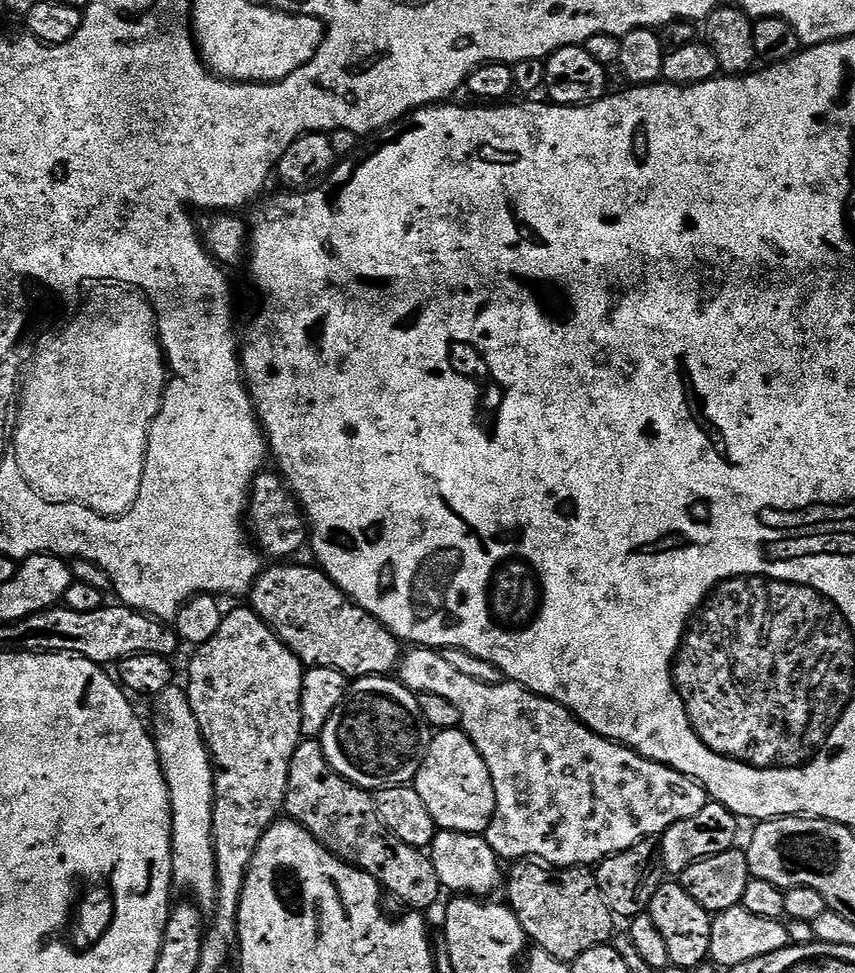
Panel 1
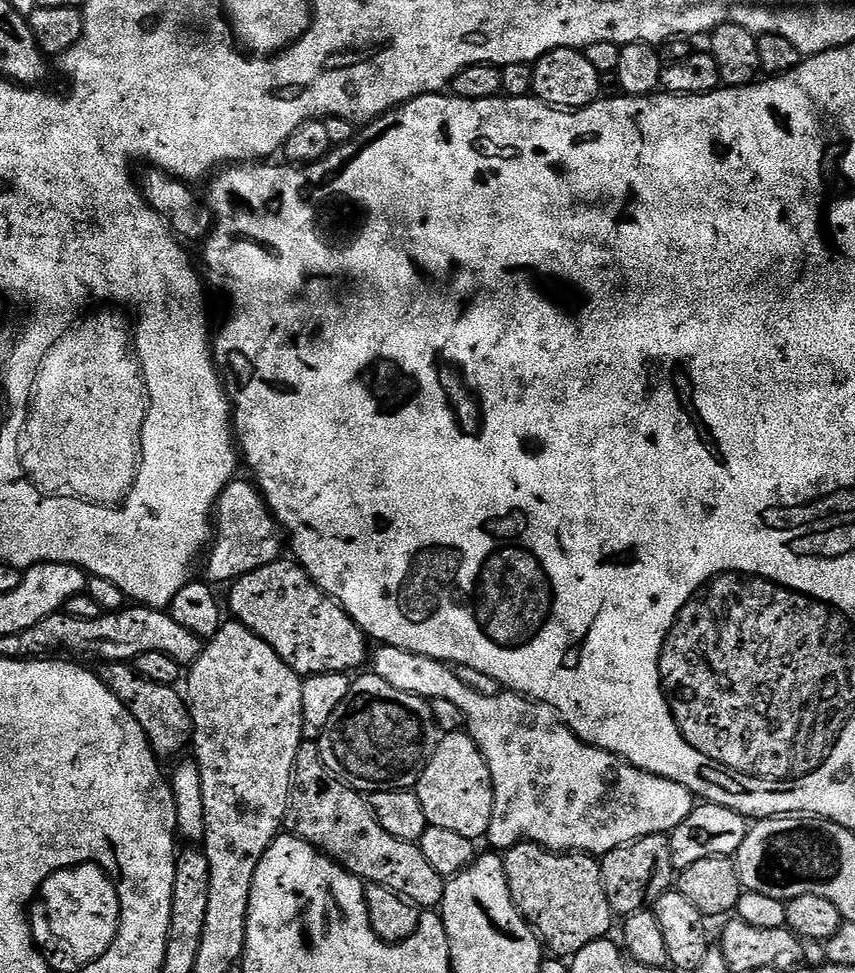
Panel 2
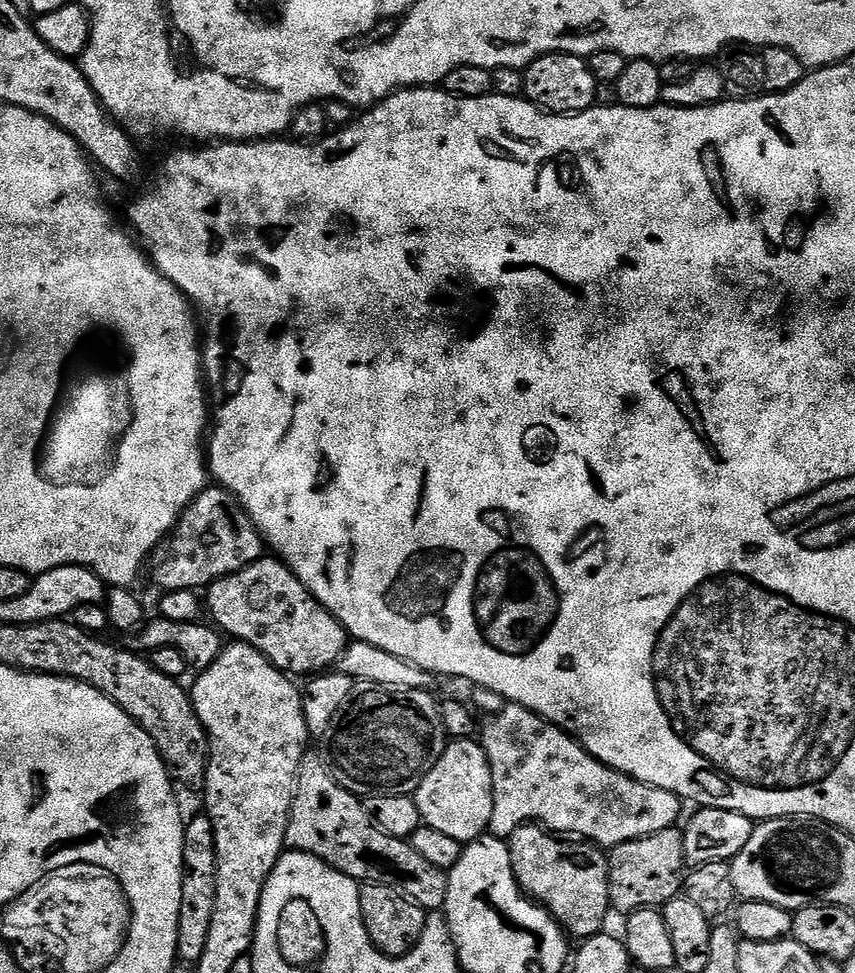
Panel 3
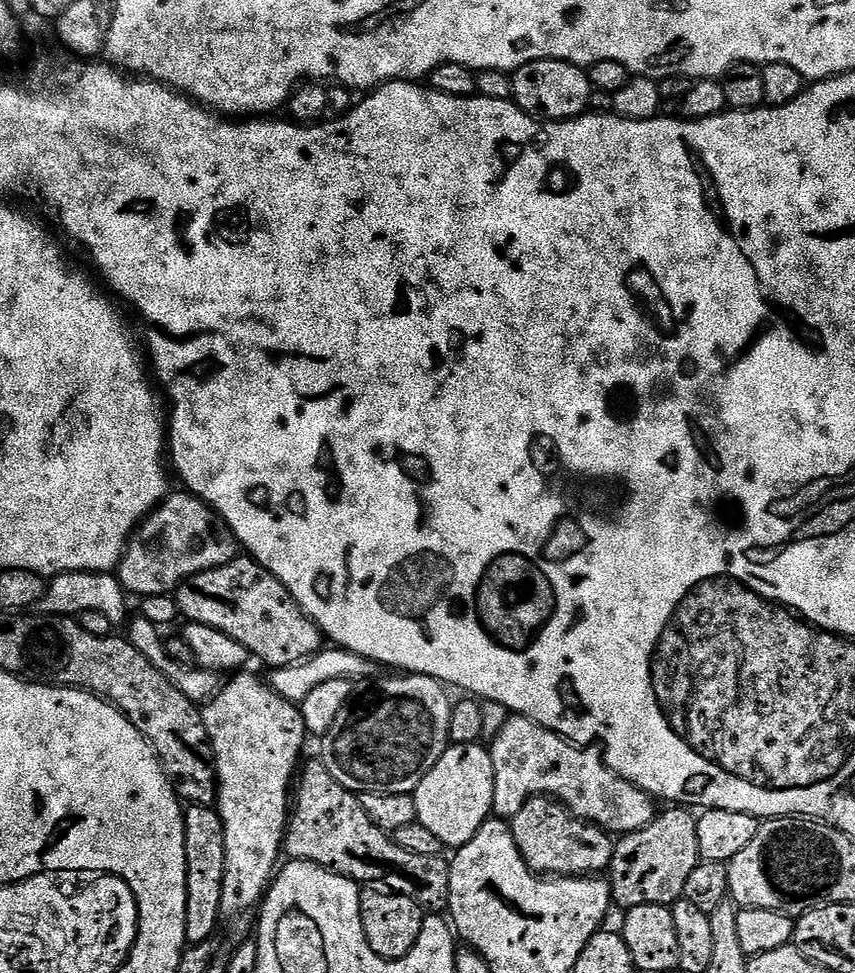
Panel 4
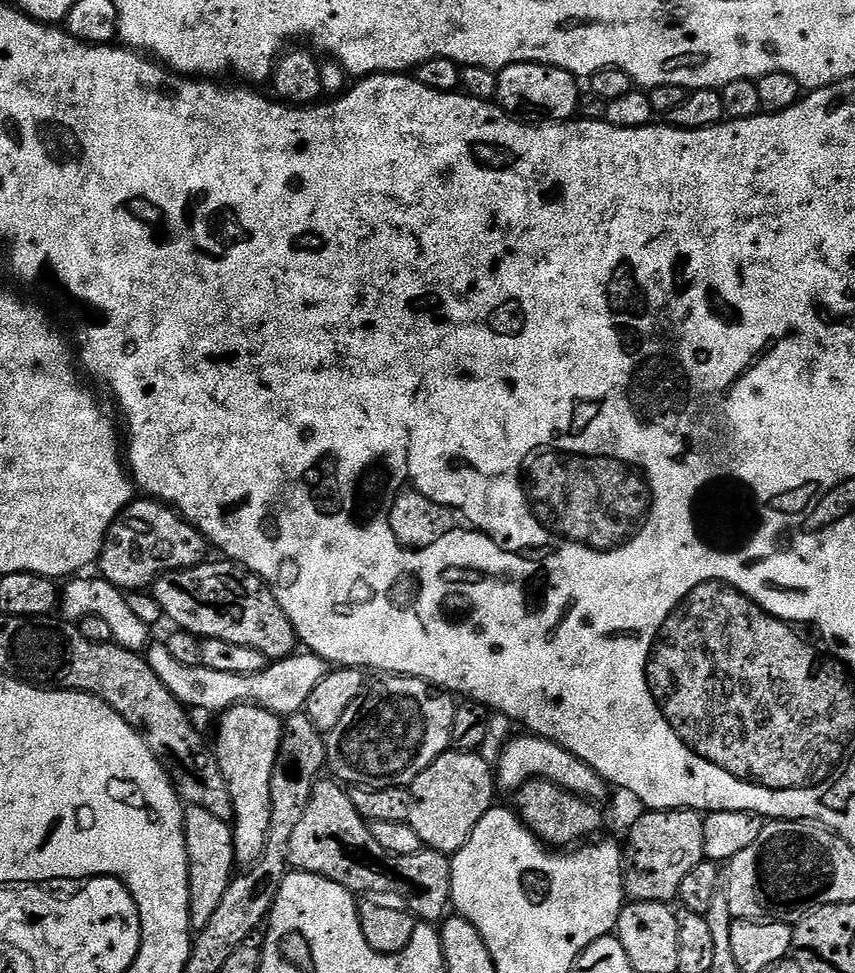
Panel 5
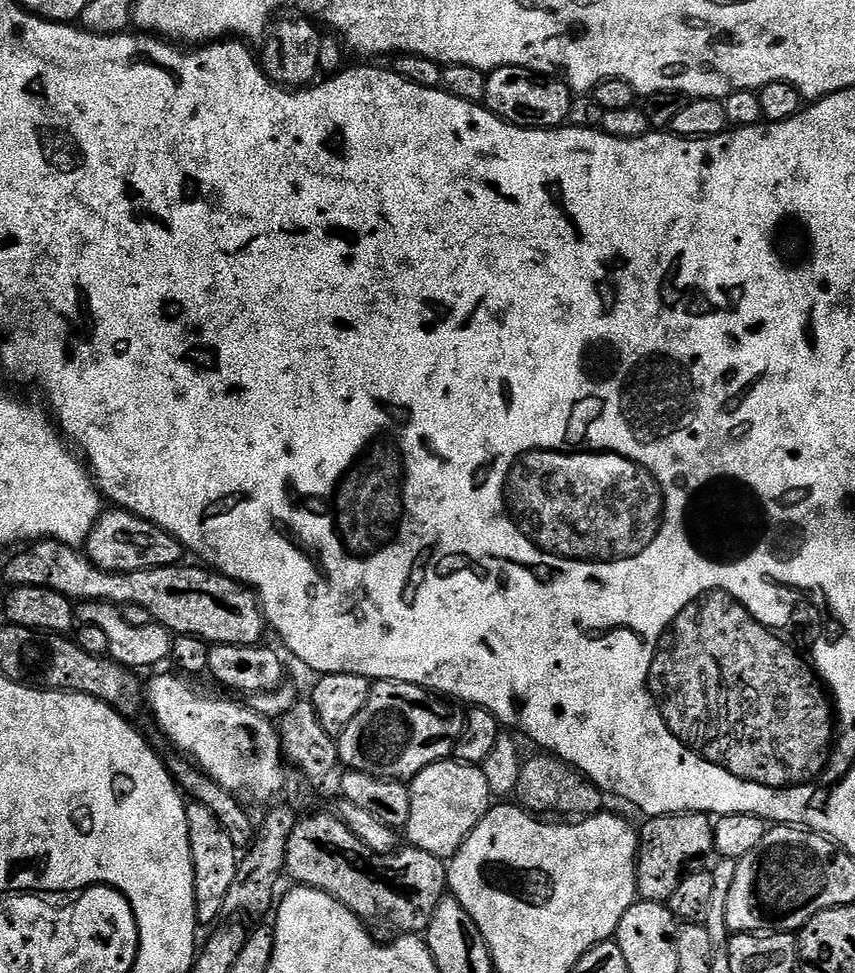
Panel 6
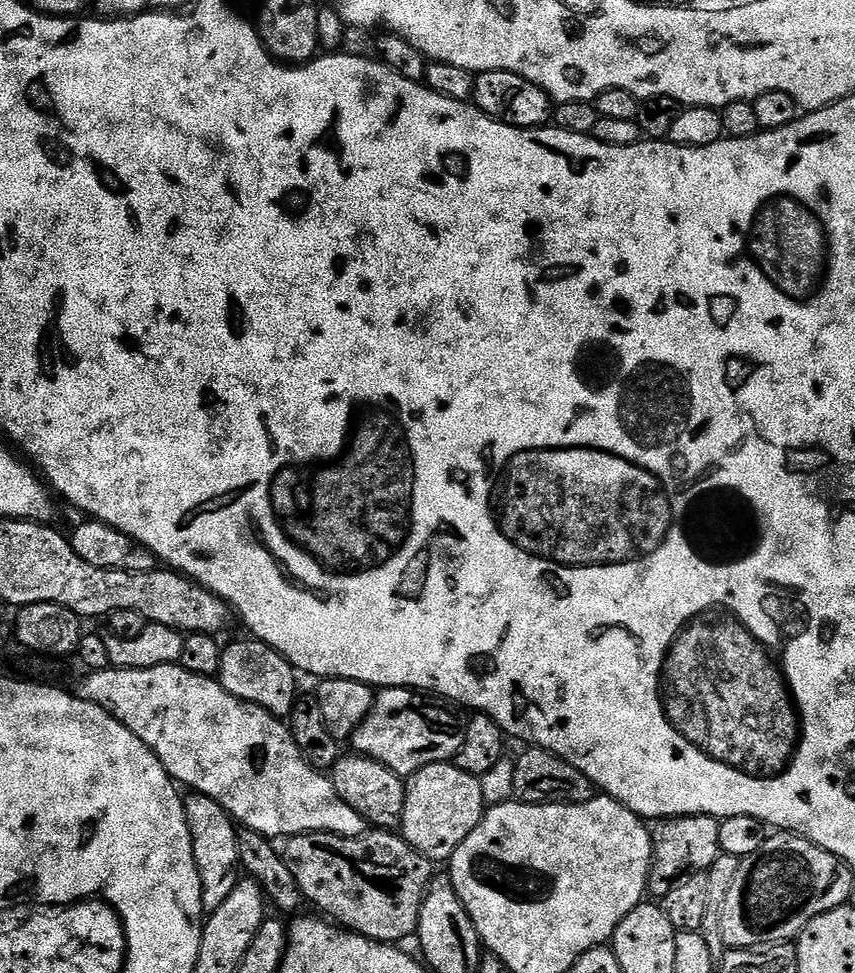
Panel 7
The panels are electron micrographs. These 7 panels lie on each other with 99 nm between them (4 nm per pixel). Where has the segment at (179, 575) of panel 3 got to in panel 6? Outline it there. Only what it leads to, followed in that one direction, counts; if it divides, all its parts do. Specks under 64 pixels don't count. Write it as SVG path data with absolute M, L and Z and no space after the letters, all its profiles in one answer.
M113 507L111 510L101 511L100 517L94 522L88 535L86 555L92 565L103 572L137 572L179 565L183 561L180 559L186 556L186 550L169 532L152 521Z

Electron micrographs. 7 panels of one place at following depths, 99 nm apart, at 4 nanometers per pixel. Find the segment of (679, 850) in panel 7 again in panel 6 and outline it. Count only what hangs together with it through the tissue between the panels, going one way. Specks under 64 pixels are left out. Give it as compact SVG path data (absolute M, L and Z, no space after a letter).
M677 812L671 816L653 816L643 822L645 824L638 828L640 845L636 851L636 890L639 899L662 904L670 898L670 894L674 894L678 882L682 882L682 878L699 865L696 863L703 856L713 855L714 824L703 812Z

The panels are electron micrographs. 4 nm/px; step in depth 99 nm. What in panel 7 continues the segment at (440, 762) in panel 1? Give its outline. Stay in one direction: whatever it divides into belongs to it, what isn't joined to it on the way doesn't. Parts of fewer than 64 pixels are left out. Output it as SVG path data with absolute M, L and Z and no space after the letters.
M455 763L431 764L407 777L404 817L400 823L404 841L433 862L451 861L454 850L476 829L484 816L486 803L480 777L458 770Z

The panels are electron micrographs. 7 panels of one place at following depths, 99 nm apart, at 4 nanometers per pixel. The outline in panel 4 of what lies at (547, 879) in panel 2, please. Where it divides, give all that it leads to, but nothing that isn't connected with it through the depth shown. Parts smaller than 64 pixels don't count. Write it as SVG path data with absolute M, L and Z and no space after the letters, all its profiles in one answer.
M532 796L510 817L512 837L531 872L552 878L596 876L608 871L612 863L614 840L603 828L572 815L550 796Z

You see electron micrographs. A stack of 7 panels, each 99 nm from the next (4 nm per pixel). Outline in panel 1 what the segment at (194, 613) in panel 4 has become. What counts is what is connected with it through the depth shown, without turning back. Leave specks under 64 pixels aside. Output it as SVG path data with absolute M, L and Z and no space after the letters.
M288 562L281 563L279 566L272 566L276 568L265 567L260 573L260 577L252 583L252 590L250 593L250 607L252 611L258 615L271 626L278 634L278 638L285 644L291 652L299 658L300 663L304 665L305 669L309 668L329 668L330 670L338 670L343 676L349 678L359 678L362 676L388 676L397 671L402 655L401 641L396 639L396 636L389 628L382 626L373 618L369 612L362 610L356 605L354 600L351 600L347 594L334 583L325 572L321 572L319 567L311 566L312 568L303 568L300 564L292 564Z

